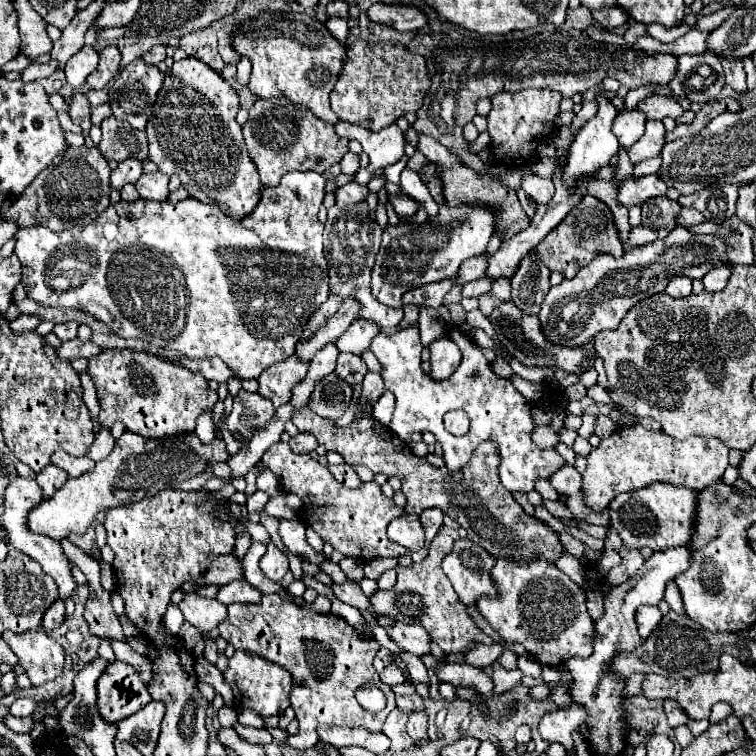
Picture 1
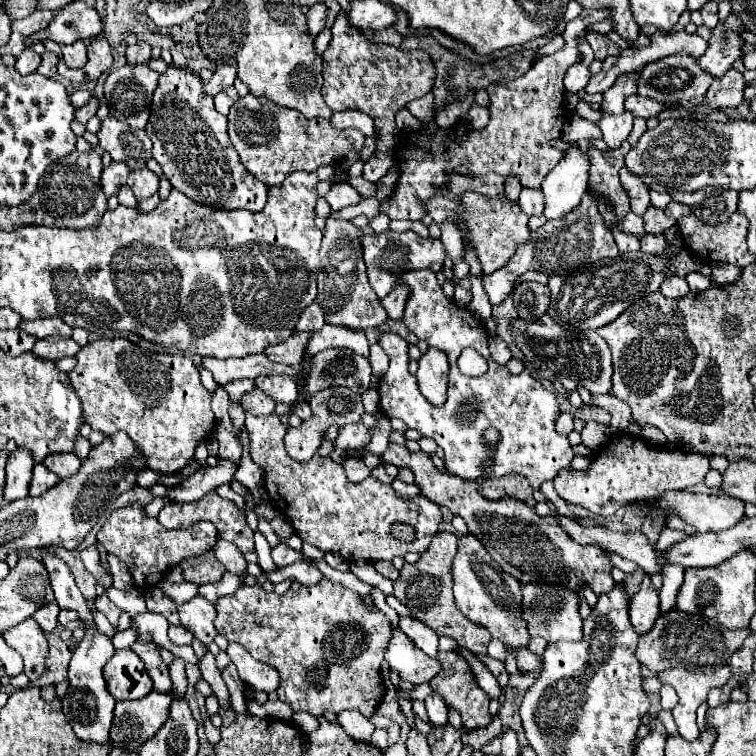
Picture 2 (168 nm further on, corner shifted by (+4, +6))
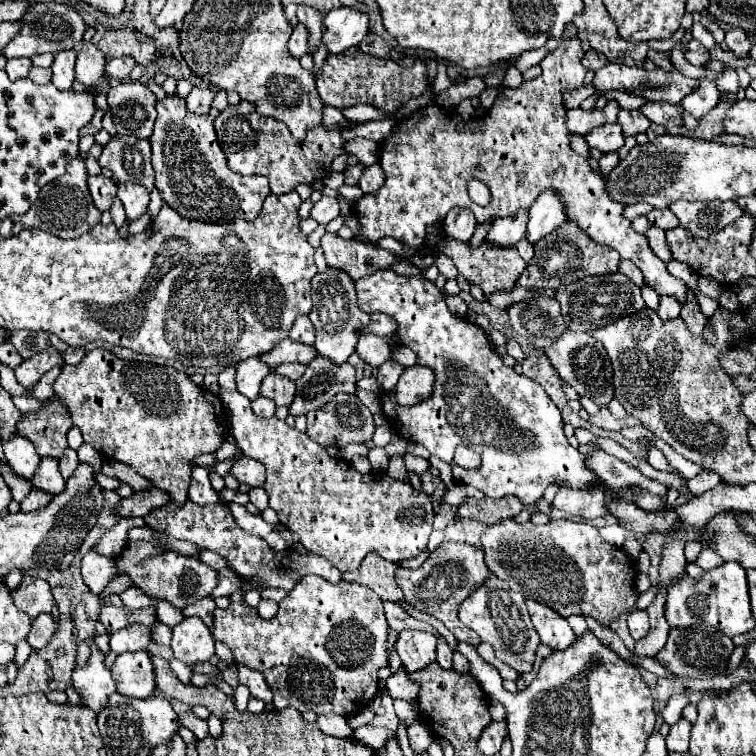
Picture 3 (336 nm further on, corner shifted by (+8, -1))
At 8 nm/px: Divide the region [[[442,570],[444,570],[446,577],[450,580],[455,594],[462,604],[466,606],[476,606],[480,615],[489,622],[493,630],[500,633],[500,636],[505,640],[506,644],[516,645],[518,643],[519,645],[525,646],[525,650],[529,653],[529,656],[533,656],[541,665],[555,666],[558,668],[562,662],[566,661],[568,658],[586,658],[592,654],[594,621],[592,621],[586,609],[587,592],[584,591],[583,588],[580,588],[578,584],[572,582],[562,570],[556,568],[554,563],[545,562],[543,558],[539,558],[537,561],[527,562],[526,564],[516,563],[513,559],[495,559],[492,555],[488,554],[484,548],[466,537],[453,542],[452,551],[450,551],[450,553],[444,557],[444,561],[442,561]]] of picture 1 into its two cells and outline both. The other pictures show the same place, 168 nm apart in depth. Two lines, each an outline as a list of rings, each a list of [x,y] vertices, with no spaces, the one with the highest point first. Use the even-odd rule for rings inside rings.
[[[468,537],[453,542],[453,548],[442,561],[446,574],[460,602],[476,606],[483,597],[499,597],[493,580],[495,558]]]
[[[496,558],[492,575],[494,583],[498,585],[499,597],[483,597],[481,600],[477,601],[477,609],[480,615],[489,622],[490,627],[500,633],[500,636],[505,640],[506,644],[516,645],[518,643],[519,645],[525,646],[525,650],[529,653],[529,656],[533,656],[541,665],[555,666],[557,668],[568,658],[586,658],[592,654],[594,621],[592,621],[586,609],[587,592],[584,591],[583,588],[580,588],[578,584],[572,582],[562,570],[556,568],[554,563],[545,562],[543,558],[539,558],[537,561],[527,562],[526,564],[516,563],[513,559]]]

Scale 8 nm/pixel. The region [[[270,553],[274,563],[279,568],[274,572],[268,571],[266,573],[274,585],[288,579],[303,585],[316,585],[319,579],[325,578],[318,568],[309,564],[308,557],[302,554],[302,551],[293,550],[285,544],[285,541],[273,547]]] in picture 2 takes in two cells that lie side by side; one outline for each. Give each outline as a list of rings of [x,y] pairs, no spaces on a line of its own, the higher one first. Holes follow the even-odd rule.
[[[285,541],[280,542],[270,551],[271,557],[278,568],[291,566],[298,561],[309,563],[308,557],[302,554],[302,551],[296,551],[285,544]]]
[[[298,561],[291,566],[280,567],[274,572],[266,573],[268,579],[273,584],[279,584],[282,581],[291,579],[292,581],[300,582],[303,585],[316,585],[319,579],[325,578],[318,568],[314,568],[311,564]]]

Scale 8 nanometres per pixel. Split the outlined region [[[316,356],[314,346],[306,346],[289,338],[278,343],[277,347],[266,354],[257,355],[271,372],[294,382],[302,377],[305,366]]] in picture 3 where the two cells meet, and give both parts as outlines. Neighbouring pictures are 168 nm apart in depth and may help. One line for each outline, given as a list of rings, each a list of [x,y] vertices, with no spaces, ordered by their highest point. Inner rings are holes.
[[[289,338],[278,343],[277,347],[274,347],[271,351],[267,351],[266,354],[257,355],[271,372],[279,365],[287,363],[298,362],[307,365],[316,356],[317,352],[314,346],[306,346]]]
[[[287,363],[283,365],[279,365],[273,371],[274,374],[283,375],[283,377],[287,377],[288,379],[292,379],[292,381],[296,381],[302,377],[305,372],[305,363]]]

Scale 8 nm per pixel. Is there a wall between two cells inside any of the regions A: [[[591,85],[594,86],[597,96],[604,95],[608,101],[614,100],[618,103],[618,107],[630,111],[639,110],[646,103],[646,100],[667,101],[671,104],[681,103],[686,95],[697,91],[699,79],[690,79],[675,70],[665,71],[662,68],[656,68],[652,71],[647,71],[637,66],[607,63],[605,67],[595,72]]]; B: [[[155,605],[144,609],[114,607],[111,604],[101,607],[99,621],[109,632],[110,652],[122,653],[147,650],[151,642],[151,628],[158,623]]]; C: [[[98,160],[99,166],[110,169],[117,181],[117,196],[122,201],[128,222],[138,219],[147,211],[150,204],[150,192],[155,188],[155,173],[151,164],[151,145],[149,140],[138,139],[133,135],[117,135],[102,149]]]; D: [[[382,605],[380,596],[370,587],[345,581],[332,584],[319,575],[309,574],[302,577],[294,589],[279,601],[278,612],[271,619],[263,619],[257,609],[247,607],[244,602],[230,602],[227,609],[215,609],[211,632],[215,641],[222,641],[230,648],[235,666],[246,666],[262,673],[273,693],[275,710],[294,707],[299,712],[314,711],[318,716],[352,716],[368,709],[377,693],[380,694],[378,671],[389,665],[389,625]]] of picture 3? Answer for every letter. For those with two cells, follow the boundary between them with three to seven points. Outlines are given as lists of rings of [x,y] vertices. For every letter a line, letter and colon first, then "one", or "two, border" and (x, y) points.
A: two, border (602, 94), (611, 88), (618, 88), (629, 91), (634, 95), (639, 94), (647, 99)
B: two, border (150, 628), (145, 624), (135, 623), (109, 634)
C: two, border (120, 182), (137, 182), (149, 192)
D: one

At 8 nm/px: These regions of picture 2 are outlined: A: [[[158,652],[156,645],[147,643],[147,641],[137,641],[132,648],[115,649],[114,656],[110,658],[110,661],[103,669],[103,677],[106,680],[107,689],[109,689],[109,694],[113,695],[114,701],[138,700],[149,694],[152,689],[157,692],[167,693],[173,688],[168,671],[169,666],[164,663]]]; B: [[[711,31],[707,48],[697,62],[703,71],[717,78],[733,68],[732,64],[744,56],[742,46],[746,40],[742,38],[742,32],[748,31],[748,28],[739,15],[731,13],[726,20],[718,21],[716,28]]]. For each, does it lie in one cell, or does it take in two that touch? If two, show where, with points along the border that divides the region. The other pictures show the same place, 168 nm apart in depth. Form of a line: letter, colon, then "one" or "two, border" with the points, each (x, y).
A: two, border (132, 648), (144, 665), (153, 688)
B: one

